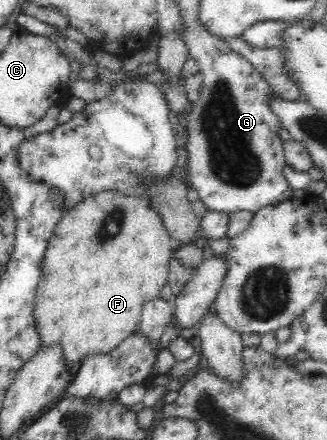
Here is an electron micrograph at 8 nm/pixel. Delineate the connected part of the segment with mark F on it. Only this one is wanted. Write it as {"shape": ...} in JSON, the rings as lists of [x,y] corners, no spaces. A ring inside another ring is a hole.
{"shape":[[[103,190],[93,197],[81,200],[72,210],[65,210],[54,230],[51,240],[48,242],[44,259],[41,263],[41,274],[36,290],[35,308],[32,312],[42,345],[60,345],[62,353],[64,353],[65,364],[71,371],[75,370],[81,364],[87,354],[106,354],[114,350],[128,335],[138,332],[139,320],[144,304],[161,297],[161,290],[167,284],[169,263],[172,261],[174,253],[175,241],[169,236],[168,230],[164,227],[162,217],[142,197],[124,195],[116,190]]]}

